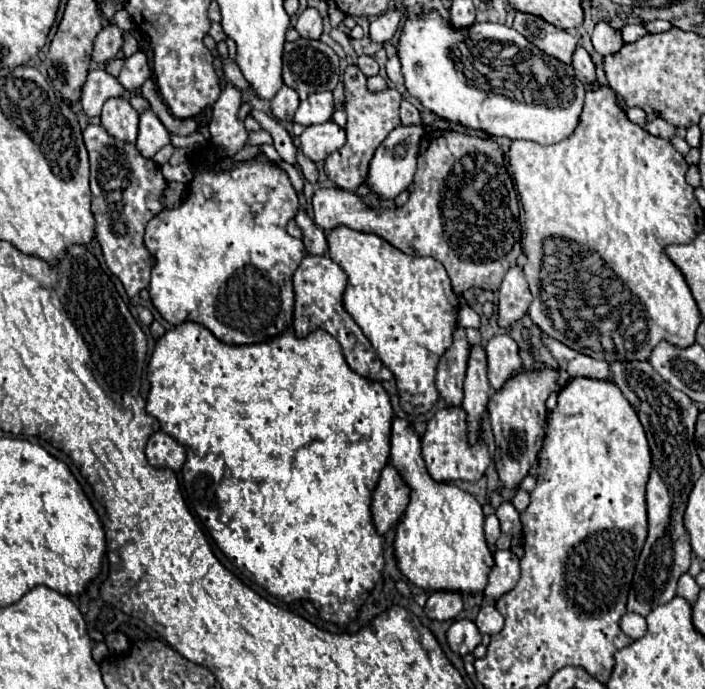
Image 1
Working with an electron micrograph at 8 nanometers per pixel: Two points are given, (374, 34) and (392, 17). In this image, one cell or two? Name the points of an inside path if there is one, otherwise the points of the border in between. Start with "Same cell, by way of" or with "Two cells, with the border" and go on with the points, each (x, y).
Same cell, by way of (386, 34)

